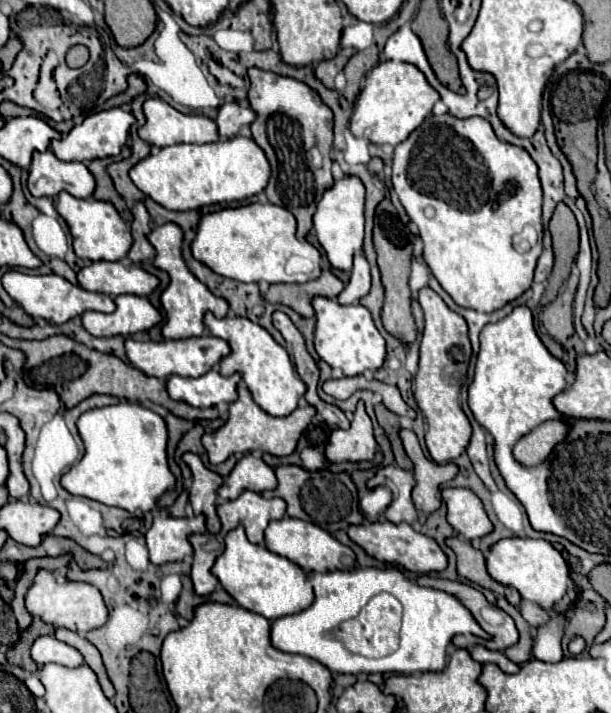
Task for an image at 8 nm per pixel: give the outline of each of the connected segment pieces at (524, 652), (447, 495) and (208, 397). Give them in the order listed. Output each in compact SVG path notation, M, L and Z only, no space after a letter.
M496 595L496 605L498 605L502 611L506 611L506 613L514 619L516 629L518 629L518 635L520 635L520 639L518 639L516 645L504 649L504 655L506 655L508 659L512 659L514 663L524 663L524 661L528 661L528 659L530 659L530 647L532 647L530 625L522 619L522 615L518 613L518 609L512 607L502 595Z
M444 489L442 499L446 503L446 519L456 533L472 541L488 535L494 527L474 491L468 489Z
M208 371L202 377L180 377L172 375L166 383L168 393L176 401L184 401L192 407L214 407L218 403L232 403L236 401L236 385L240 375L222 377L218 371Z

